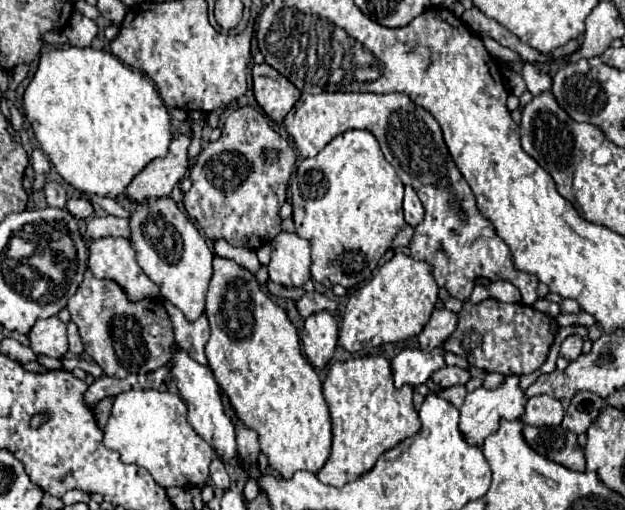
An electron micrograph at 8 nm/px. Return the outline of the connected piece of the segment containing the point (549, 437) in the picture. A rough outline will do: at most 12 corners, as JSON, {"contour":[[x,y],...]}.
{"contour":[[523,426],[541,456],[585,470],[583,448],[565,428]]}

